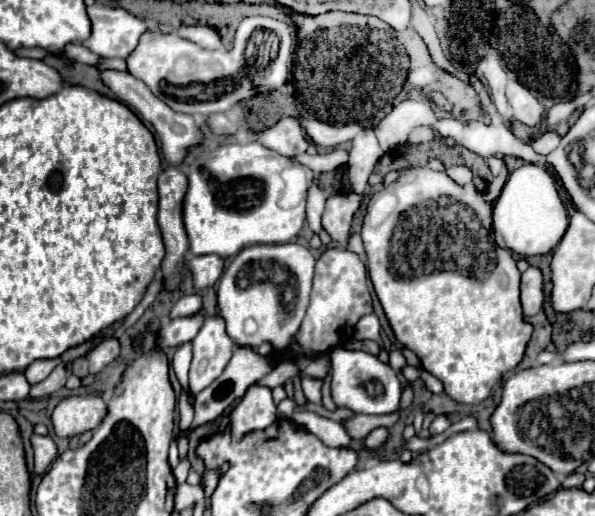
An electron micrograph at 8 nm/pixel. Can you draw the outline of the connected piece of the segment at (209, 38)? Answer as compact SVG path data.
M182 26L176 32L182 34L184 38L190 38L192 42L198 42L200 46L206 46L206 48L218 48L222 44L218 32L210 26Z

